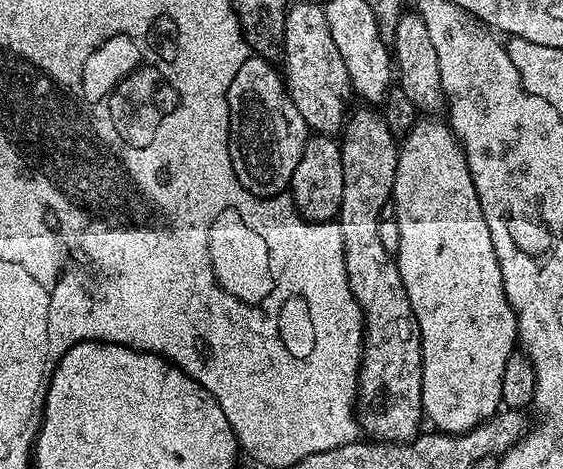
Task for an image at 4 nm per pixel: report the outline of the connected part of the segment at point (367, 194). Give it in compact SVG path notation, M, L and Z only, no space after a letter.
M362 107L349 114L346 124L340 134L342 147L342 166L344 167L344 199L340 203L340 211L336 218L340 227L340 235L344 235L344 267L348 275L348 285L356 303L360 303L362 316L364 318L364 336L362 338L362 365L358 368L358 400L356 402L356 416L361 429L367 438L383 443L401 443L412 441L419 436L424 425L424 414L422 412L422 332L418 326L416 315L412 311L412 303L408 299L408 291L404 287L404 279L400 279L398 262L395 254L384 251L384 243L380 239L380 215L386 205L391 204L394 195L394 180L396 179L396 163L398 162L399 142L394 132L388 127L388 123L382 118L381 112L374 107Z

